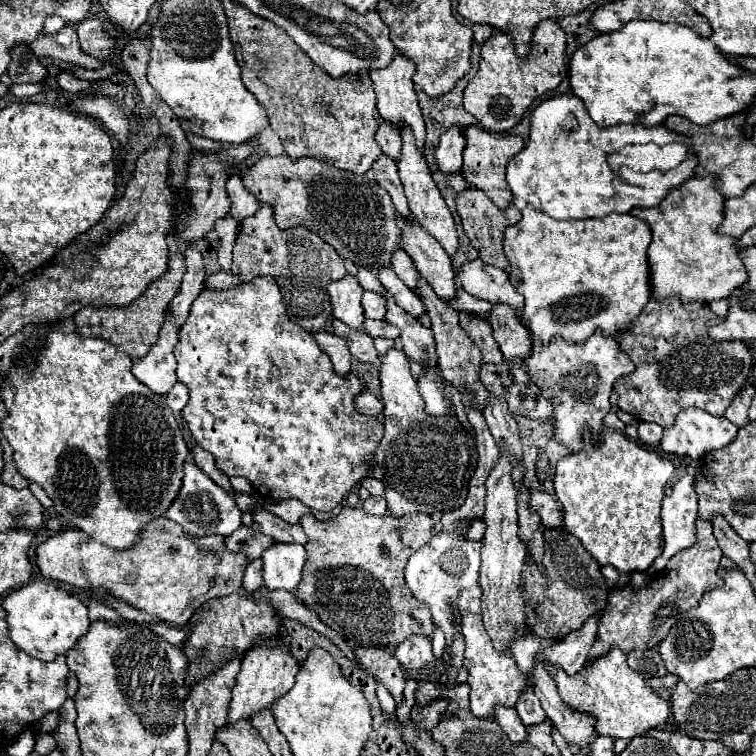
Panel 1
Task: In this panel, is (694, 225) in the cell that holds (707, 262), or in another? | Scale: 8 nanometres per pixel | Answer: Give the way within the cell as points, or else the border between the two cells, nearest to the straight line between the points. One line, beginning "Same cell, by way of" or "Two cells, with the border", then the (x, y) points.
Same cell, by way of (710, 245)

